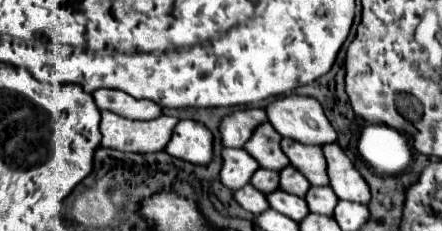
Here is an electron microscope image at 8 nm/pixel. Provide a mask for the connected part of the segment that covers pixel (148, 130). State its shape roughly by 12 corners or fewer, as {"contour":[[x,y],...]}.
{"contour":[[101,112],[101,146],[159,152],[173,116],[139,122]]}

